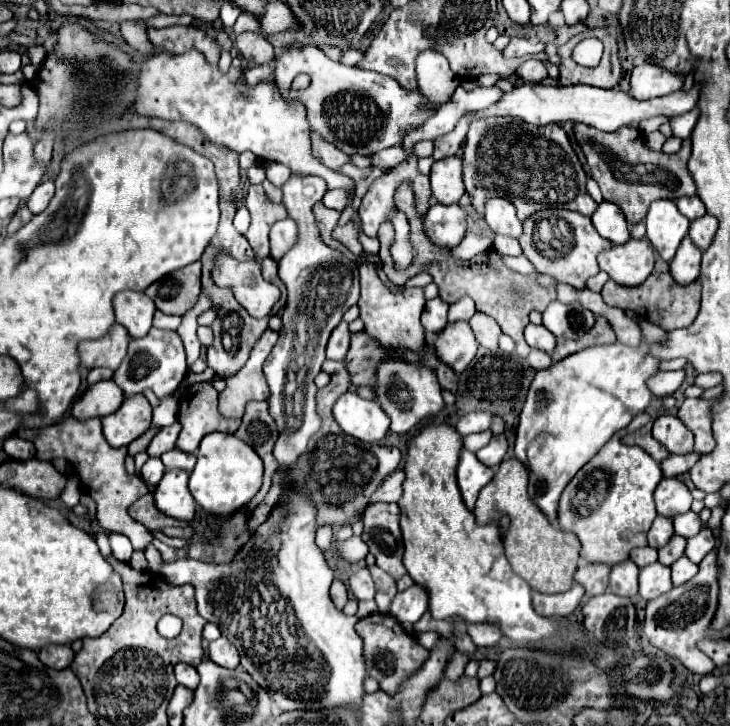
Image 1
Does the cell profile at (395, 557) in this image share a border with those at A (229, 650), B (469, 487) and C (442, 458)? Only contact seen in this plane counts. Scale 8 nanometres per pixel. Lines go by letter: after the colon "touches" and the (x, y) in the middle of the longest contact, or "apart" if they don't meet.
A: apart
B: apart
C: touches (401, 538)

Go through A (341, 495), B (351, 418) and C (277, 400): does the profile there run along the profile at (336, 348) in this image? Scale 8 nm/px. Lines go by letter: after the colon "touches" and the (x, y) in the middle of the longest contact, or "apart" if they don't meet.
A: touches (334, 359)
B: apart
C: touches (328, 339)

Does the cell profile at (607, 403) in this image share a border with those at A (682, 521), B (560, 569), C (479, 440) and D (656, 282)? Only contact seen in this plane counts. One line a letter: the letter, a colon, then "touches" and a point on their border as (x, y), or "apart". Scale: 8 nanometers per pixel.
A: apart
B: touches (529, 495)
C: apart
D: touches (654, 323)

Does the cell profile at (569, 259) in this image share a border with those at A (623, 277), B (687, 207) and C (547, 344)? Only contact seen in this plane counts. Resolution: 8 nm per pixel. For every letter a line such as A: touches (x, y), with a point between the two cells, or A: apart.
A: touches (597, 257)
B: apart
C: apart

